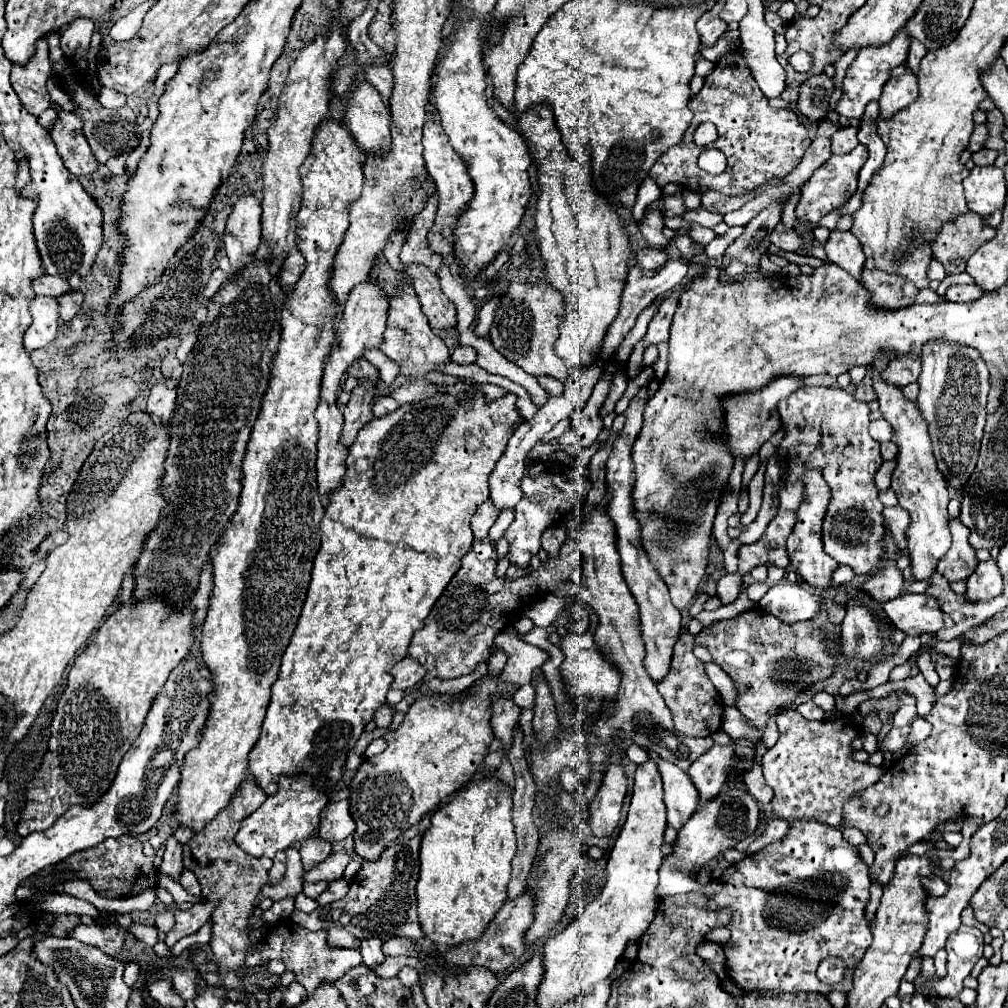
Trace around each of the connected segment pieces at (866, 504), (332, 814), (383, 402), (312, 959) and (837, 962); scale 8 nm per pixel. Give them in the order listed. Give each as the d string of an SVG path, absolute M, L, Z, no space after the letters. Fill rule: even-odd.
M802 387L790 397L778 403L778 415L784 427L784 439L776 449L776 461L782 469L780 477L780 507L776 517L766 527L764 535L752 543L738 549L738 573L746 575L758 565L788 567L786 539L798 521L798 507L804 501L804 483L800 477L806 471L822 471L824 481L830 485L832 497L826 509L822 525L824 551L838 563L854 569L858 577L872 575L880 563L884 551L884 505L880 503L878 487L874 475L882 463L880 445L870 437L870 409L866 403L856 401L848 391L840 387Z
M346 799L326 805L326 809L322 811L320 829L318 829L318 835L322 839L336 843L338 839L346 839L348 835L352 835L354 829L356 829L356 823L350 815L350 805Z
M372 397L370 407L372 407L374 417L382 417L382 415L394 411L398 407L398 403L392 397Z
M290 919L276 923L276 927L270 931L268 939L270 941L258 941L246 949L246 963L242 969L250 971L250 969L254 969L254 967L258 967L270 959L280 959L280 961L284 961L286 969L296 975L296 981L308 993L314 993L314 989L324 979L334 981L338 977L342 977L348 969L362 965L362 955L358 953L358 949L332 949L328 945L328 931L326 929L312 933L306 927L300 927Z
M828 957L818 967L818 979L828 985L842 983L844 973L846 973L846 963L840 957Z

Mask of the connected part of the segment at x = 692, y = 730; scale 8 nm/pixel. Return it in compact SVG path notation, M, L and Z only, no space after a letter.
M684 631L674 645L674 657L672 657L670 671L662 681L658 681L656 687L660 695L664 697L668 709L672 711L676 731L680 731L686 737L708 737L720 731L724 705L722 705L718 689L712 685L712 681L706 675L704 663L694 657L692 649L694 649L694 635Z

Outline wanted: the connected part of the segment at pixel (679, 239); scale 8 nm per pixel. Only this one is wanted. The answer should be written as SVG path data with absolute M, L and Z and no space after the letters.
M678 235L675 240L676 247L686 258L691 258L693 253L693 240L688 235Z

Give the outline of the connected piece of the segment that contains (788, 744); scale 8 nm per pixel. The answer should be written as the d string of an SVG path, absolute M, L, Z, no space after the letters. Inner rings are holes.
M794 709L778 713L778 729L780 739L762 757L766 783L774 789L772 813L786 821L814 819L830 827L842 827L844 803L886 773L884 765L852 759L852 741L862 735L862 729L850 715L840 715L832 721L808 721Z

